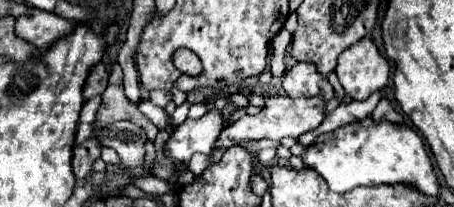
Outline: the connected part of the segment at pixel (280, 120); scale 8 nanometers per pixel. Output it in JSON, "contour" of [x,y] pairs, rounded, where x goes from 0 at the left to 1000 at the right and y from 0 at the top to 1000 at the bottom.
{"contour":[[[599,464],[590,483],[590,512],[559,551],[559,560],[533,560],[529,580],[520,580],[515,599],[502,599],[471,715],[471,725],[489,725],[489,715],[511,715],[511,705],[529,705],[537,676],[577,676],[577,667],[595,667],[595,676],[621,676],[621,667],[656,667],[661,647],[674,647],[692,618],[705,609],[705,589],[714,580],[714,493],[705,493],[700,473],[634,473],[634,464]]]}

